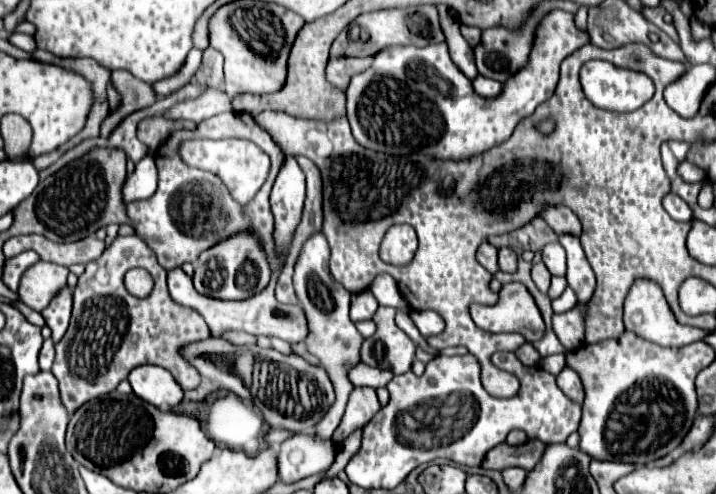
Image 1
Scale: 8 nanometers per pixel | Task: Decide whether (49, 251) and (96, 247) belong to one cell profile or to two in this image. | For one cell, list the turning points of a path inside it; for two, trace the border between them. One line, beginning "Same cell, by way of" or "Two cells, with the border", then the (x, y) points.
Same cell, by way of (71, 253)

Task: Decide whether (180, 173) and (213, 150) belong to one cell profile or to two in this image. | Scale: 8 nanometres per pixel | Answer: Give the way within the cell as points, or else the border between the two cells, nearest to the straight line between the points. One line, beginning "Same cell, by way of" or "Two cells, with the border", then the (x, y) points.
Two cells, with the border (189, 165), (186, 164), (184, 160), (181, 159), (179, 152), (180, 144), (182, 142), (186, 142), (188, 140), (193, 139), (207, 139)

